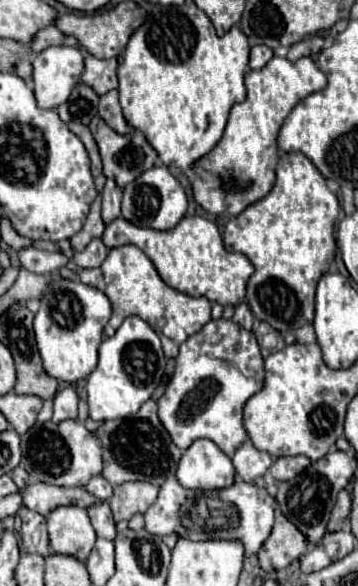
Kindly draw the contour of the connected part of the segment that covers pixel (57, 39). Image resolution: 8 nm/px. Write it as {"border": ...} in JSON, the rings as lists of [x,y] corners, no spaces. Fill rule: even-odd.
{"border":[[[47,26],[37,32],[37,36],[31,40],[31,46],[35,52],[41,52],[49,46],[79,46],[79,42],[73,36],[63,34],[57,26]]]}

